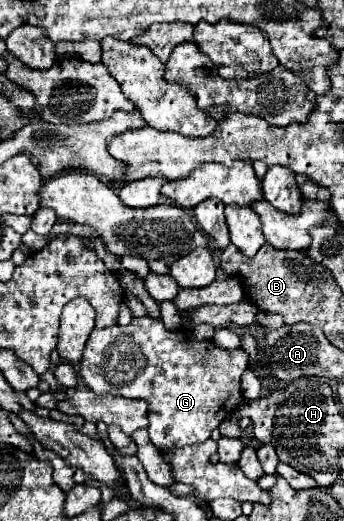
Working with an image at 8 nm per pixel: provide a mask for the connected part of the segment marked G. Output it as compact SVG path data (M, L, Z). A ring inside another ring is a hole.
M141 317L141 319L133 319L133 323L127 325L127 327L113 325L113 327L105 327L105 329L93 329L89 339L87 339L77 375L83 379L83 383L89 389L93 389L95 395L111 393L111 395L121 395L125 399L145 399L145 401L149 401L149 437L153 441L153 445L163 451L163 449L177 449L177 447L183 447L183 445L195 445L195 443L207 441L211 437L211 431L217 429L229 413L233 413L239 405L245 403L245 397L241 393L241 375L247 369L247 365L249 365L249 357L243 349L233 349L233 351L219 349L219 347L215 347L213 341L197 341L195 335L183 335L181 331L167 331L163 327L163 321L153 321L151 317Z

